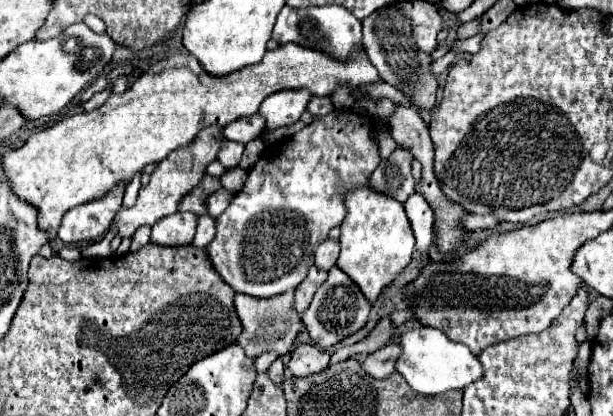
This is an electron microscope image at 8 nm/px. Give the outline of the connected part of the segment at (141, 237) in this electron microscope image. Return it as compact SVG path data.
M143 226L133 234L133 244L131 244L131 252L139 250L141 246L149 244L149 234L151 234L151 226Z

